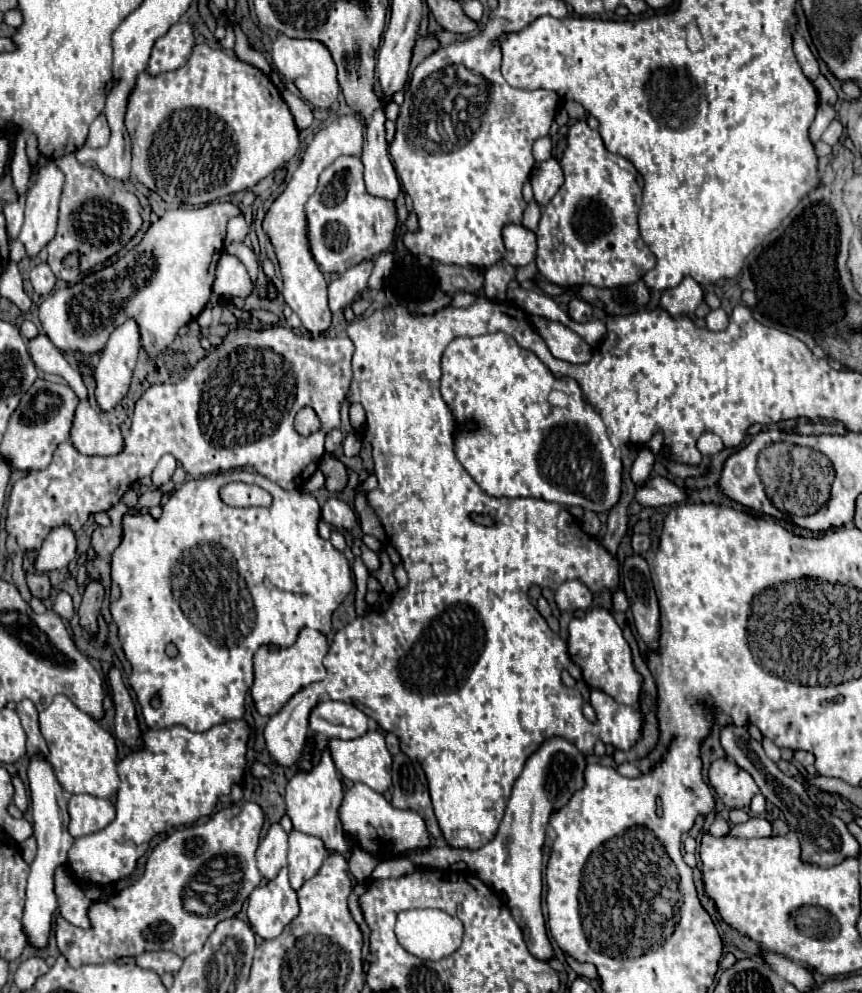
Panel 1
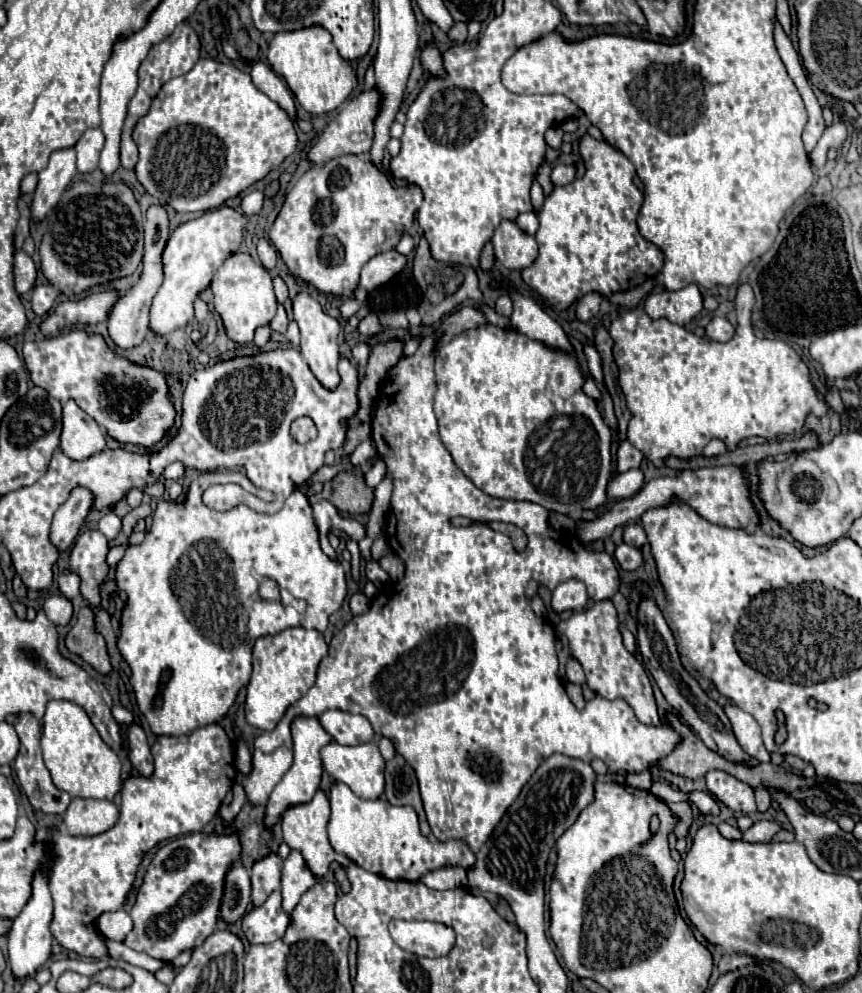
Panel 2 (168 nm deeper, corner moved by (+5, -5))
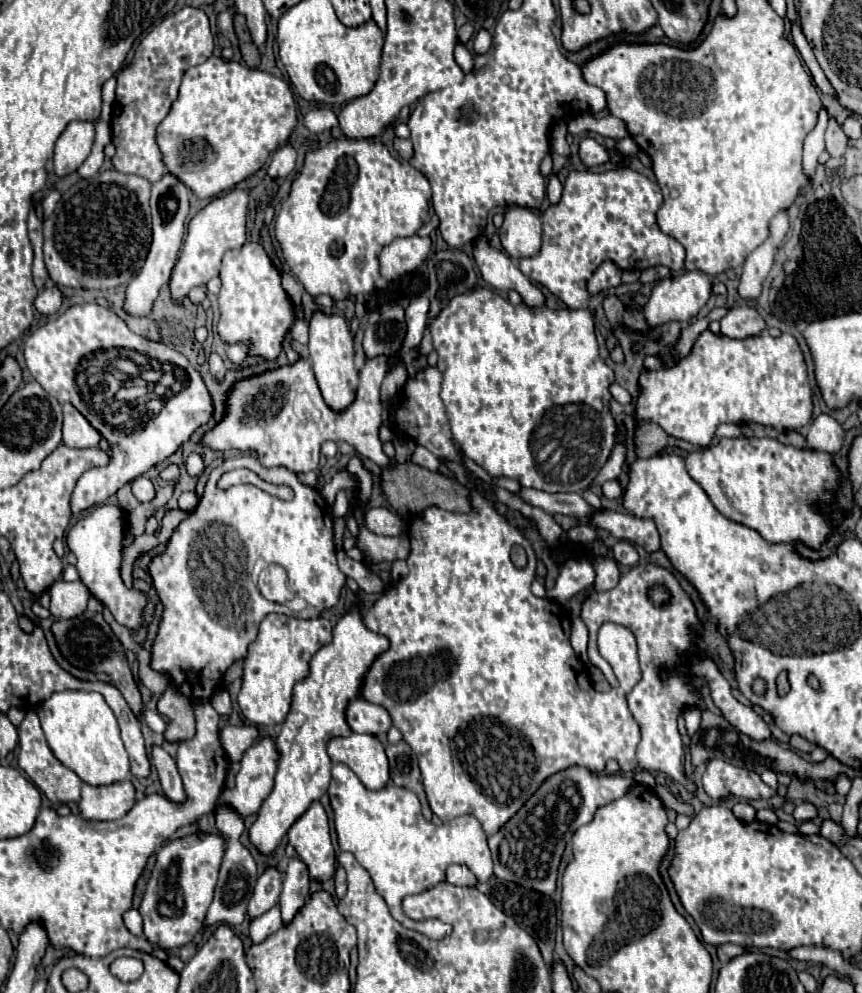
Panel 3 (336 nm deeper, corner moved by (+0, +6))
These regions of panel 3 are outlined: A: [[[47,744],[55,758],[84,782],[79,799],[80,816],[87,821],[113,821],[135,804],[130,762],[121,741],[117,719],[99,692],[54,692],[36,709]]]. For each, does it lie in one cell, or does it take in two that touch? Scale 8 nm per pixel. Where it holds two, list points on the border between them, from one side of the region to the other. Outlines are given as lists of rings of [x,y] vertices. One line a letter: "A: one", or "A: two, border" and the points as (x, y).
A: two, border (129, 781), (118, 781), (108, 785), (84, 784)

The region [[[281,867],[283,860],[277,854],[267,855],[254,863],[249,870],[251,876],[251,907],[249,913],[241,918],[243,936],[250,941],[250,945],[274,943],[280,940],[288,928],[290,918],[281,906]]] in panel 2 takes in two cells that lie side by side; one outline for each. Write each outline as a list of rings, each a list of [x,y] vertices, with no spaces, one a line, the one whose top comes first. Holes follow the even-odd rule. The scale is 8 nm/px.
[[[277,854],[267,855],[254,863],[251,876],[251,907],[260,907],[273,891],[281,888],[283,860]]]
[[[281,890],[273,891],[260,907],[250,907],[241,918],[243,936],[250,945],[274,943],[288,928],[290,918],[281,906]]]

